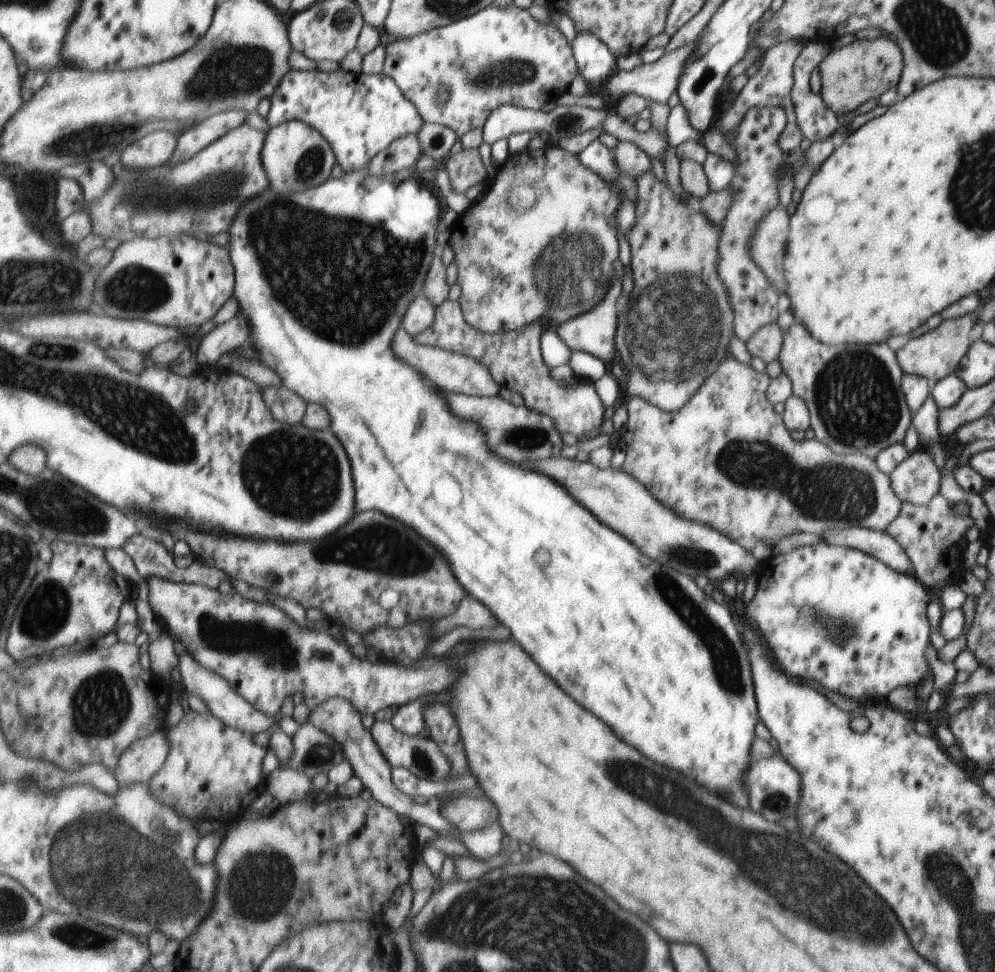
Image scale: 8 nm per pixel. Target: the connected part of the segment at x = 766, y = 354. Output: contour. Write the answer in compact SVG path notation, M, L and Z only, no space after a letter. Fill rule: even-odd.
M772 322L767 326L762 326L758 332L745 343L746 350L754 356L761 358L766 364L778 359L778 354L782 348L783 332L777 323Z

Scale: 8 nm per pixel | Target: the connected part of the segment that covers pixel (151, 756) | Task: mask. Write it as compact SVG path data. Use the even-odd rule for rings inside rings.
M168 729L141 738L122 758L122 774L118 772L120 782L150 782L164 768L170 748Z

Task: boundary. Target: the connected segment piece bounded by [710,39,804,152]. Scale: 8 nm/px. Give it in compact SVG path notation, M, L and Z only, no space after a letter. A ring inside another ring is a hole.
M802 39L784 40L784 42L780 42L780 44L768 49L761 60L760 70L749 78L748 83L738 93L735 103L728 110L721 111L719 115L716 115L710 128L713 127L718 132L722 132L722 134L732 134L740 126L740 122L742 122L744 114L748 110L758 108L758 106L780 106L787 113L787 128L780 134L780 150L793 152L800 149L800 142L802 142L804 136L800 127L796 126L791 91L792 86L795 84L794 60L798 60L802 50L804 50L804 41Z

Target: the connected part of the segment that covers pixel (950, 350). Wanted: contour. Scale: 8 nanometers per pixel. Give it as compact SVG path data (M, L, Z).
M978 313L968 314L955 319L943 320L940 326L922 336L910 339L908 343L897 351L899 364L903 374L914 374L927 378L933 387L938 381L942 381L949 374L955 373L962 360L971 349L972 342L969 334L972 328L979 322Z

